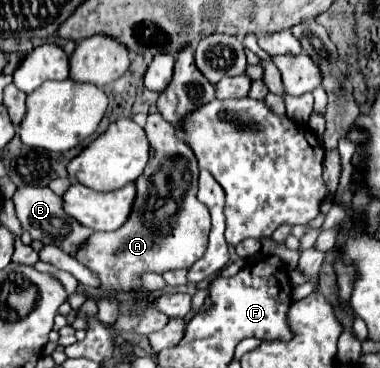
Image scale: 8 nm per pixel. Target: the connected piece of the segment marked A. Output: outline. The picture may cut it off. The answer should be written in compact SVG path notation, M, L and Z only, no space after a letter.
M159 112L149 114L145 134L151 146L151 160L135 180L137 198L129 220L115 232L95 232L77 252L77 260L95 270L99 274L101 288L107 290L127 292L141 288L141 272L163 274L173 268L191 268L207 250L207 236L211 230L209 210L197 200L195 190L187 190L183 194L167 224L163 218L157 218L157 204L163 204L159 202L159 188L197 188L199 168L193 150L177 138L175 128Z

